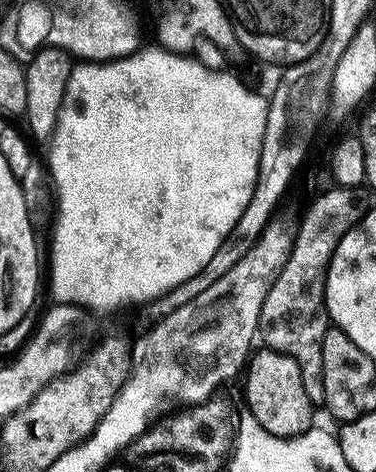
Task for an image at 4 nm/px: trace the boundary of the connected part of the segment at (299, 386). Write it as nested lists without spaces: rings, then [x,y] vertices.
[[[259,348],[251,356],[245,370],[246,405],[245,408],[268,431],[277,437],[299,437],[315,424],[315,402],[308,399],[304,391],[304,379],[300,379],[300,367],[296,359],[275,349]]]

